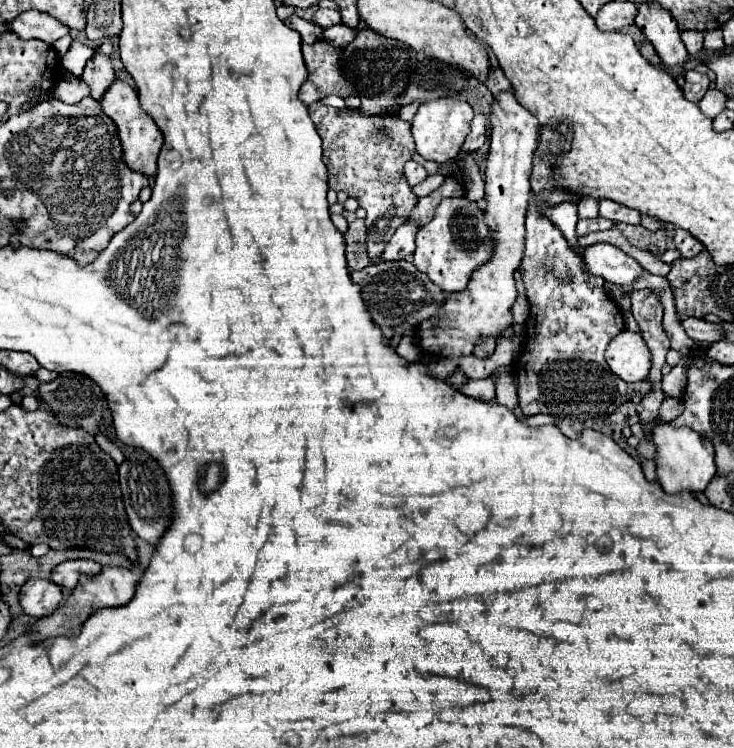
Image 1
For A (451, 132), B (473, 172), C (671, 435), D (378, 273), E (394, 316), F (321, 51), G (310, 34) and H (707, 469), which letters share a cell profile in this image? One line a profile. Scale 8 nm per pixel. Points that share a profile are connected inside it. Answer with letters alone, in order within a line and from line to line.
A
B
C H
D E
F
G

